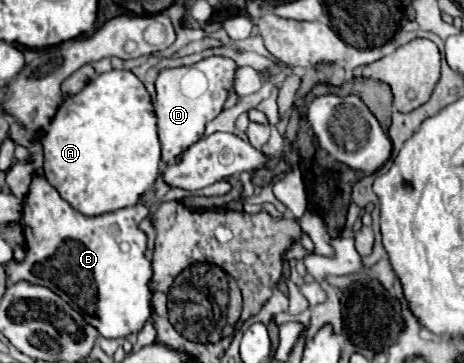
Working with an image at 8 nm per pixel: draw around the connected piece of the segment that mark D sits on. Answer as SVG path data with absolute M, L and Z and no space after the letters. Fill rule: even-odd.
M210 56L194 66L170 68L160 72L156 80L156 116L158 116L158 136L162 144L162 162L170 164L178 160L194 142L204 136L206 122L214 120L222 110L228 94L234 88L236 62L222 56Z

